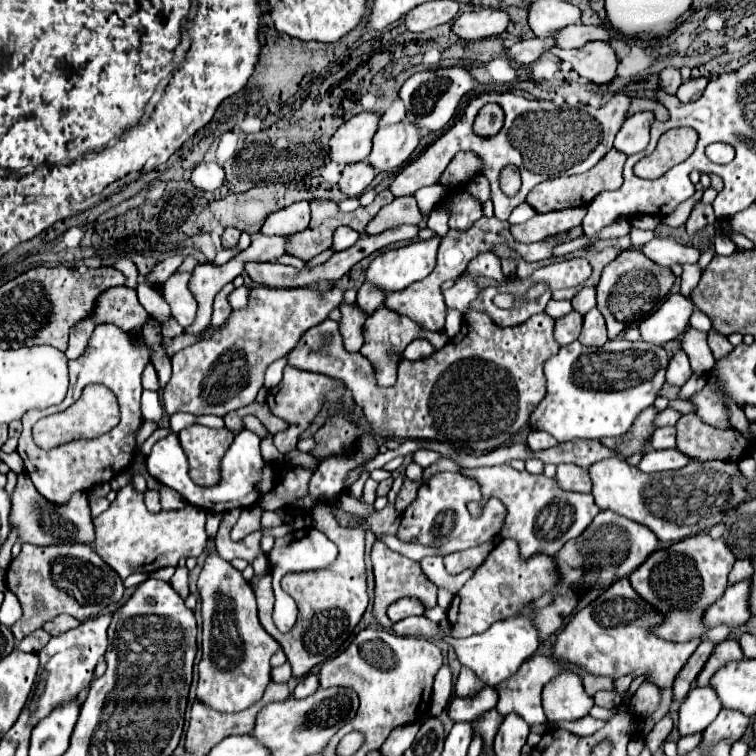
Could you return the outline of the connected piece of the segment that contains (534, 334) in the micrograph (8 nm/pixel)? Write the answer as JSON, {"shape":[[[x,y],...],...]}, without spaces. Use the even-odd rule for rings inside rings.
{"shape":[[[492,252],[478,254],[462,274],[462,278],[456,280],[456,284],[450,290],[443,291],[446,306],[462,311],[464,322],[462,332],[454,336],[444,348],[434,352],[432,356],[410,362],[402,360],[398,366],[398,382],[392,388],[380,388],[374,376],[374,370],[370,362],[362,354],[350,354],[342,346],[342,336],[338,332],[338,322],[326,318],[318,326],[312,326],[302,340],[296,344],[294,350],[288,354],[288,364],[308,370],[308,372],[320,372],[332,378],[338,378],[346,384],[346,388],[352,392],[354,402],[362,408],[364,418],[372,426],[372,434],[378,438],[420,438],[420,440],[440,440],[460,450],[476,450],[476,452],[490,452],[494,448],[504,446],[518,430],[530,422],[532,410],[540,404],[540,400],[546,394],[546,376],[544,376],[544,362],[560,350],[560,344],[554,338],[554,318],[548,318],[548,314],[530,316],[526,322],[510,328],[502,328],[492,322],[492,318],[486,312],[472,310],[470,304],[476,300],[482,292],[480,286],[476,286],[476,278],[486,276],[492,280],[502,282],[506,276],[502,272],[500,260]]]}

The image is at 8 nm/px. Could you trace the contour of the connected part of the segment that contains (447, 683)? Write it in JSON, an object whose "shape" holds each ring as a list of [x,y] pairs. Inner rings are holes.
{"shape":[[[444,664],[440,668],[440,672],[436,674],[436,680],[434,680],[434,690],[432,690],[432,700],[430,700],[430,714],[440,716],[442,710],[448,706],[450,696],[452,696],[452,672],[450,672],[450,666]]]}

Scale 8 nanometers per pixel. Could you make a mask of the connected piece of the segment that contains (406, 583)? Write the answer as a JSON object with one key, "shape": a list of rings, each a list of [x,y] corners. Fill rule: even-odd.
{"shape":[[[376,542],[372,546],[372,564],[374,564],[374,578],[376,578],[376,598],[374,598],[374,616],[376,620],[388,628],[388,616],[386,616],[386,610],[390,604],[394,604],[396,600],[400,598],[418,598],[422,604],[434,608],[436,606],[436,584],[432,584],[420,570],[420,564],[410,560],[410,558],[404,558],[396,552],[392,552],[384,542]]]}

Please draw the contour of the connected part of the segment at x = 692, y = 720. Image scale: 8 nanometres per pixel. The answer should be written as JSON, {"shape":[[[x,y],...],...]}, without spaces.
{"shape":[[[712,686],[690,690],[690,694],[680,706],[680,734],[686,736],[694,732],[704,732],[708,722],[712,722],[718,716],[720,708],[720,698],[716,698],[716,690],[712,690]]]}

